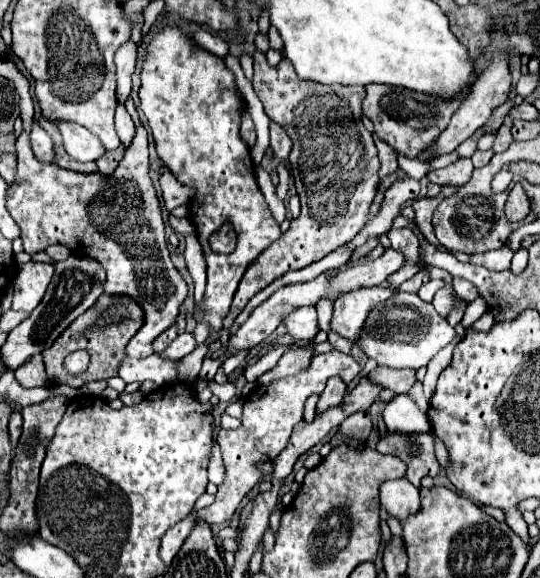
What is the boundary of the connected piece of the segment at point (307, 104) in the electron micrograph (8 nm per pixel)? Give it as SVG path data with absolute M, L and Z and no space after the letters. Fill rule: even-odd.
M258 49L254 53L252 85L264 103L266 115L280 123L292 139L288 163L302 201L302 213L298 219L290 221L290 229L282 233L266 253L260 253L250 263L238 285L224 327L230 327L246 303L274 279L320 261L348 243L366 225L380 179L378 151L370 131L362 123L362 101L366 95L362 85L322 85L304 81L296 75L286 57L276 67L270 67L266 55Z

